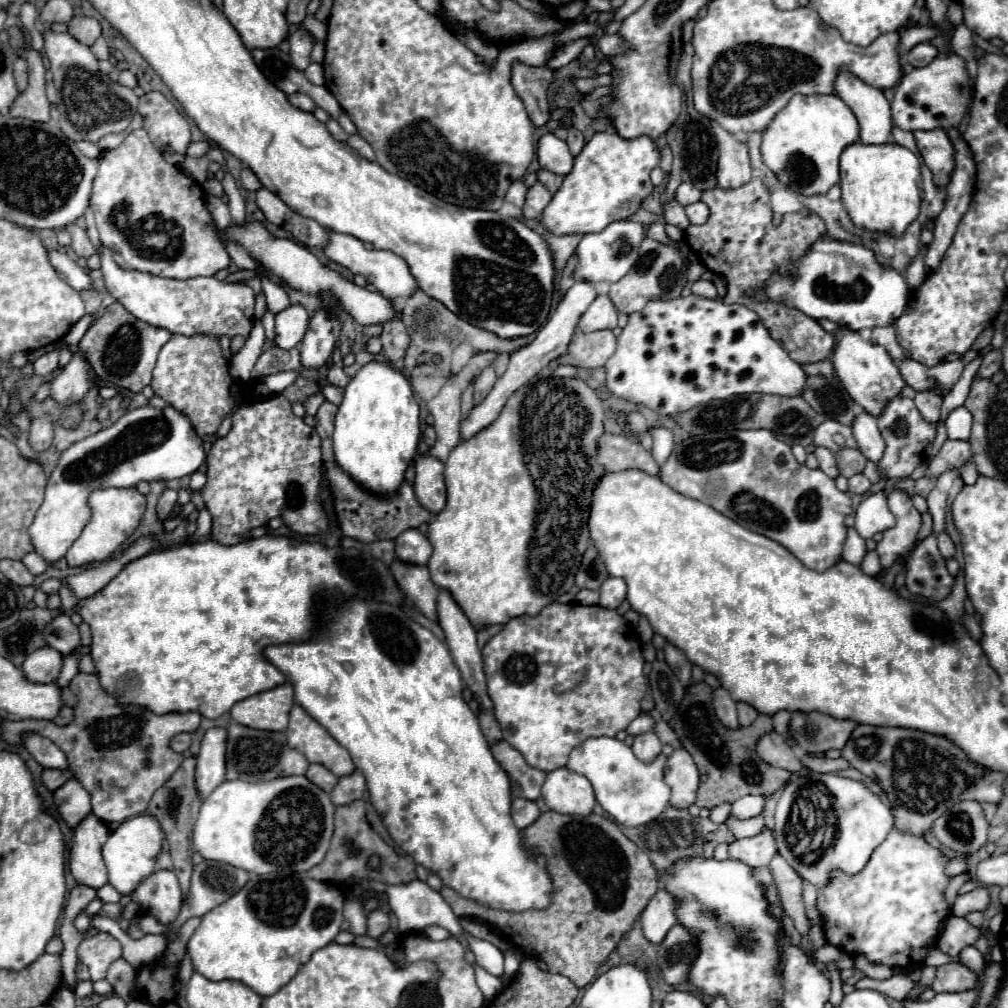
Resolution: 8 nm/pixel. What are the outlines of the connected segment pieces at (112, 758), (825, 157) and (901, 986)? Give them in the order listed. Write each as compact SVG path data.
M77 674L71 684L71 692L79 696L79 704L75 706L75 720L69 726L57 726L49 720L19 720L19 722L5 722L3 724L3 738L11 744L23 742L25 732L39 732L41 736L47 736L53 740L67 756L69 768L73 770L75 778L91 792L91 804L93 814L99 816L103 822L123 822L131 816L139 816L147 810L147 804L153 796L153 792L165 784L165 780L179 768L183 762L183 756L177 752L171 752L169 740L179 732L193 732L197 730L201 722L199 712L169 712L169 714L153 714L147 708L141 706L125 706L119 704L109 692L105 692L99 684L99 678L95 674Z
M813 94L813 96L793 96L789 104L775 116L771 126L763 132L761 154L765 166L777 176L779 182L789 186L793 192L803 196L825 194L831 186L839 182L839 156L841 152L859 140L859 124L851 108L835 94Z
M895 974L895 976L891 976L889 980L883 980L883 982L881 980L871 980L871 978L861 978L855 984L855 988L873 988L873 990L883 992L889 998L903 1000L911 992L913 980L907 974Z

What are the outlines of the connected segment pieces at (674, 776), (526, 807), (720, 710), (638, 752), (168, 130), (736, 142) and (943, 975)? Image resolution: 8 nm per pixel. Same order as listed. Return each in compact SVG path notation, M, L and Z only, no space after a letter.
M677 748L669 756L667 768L665 768L665 780L673 790L671 806L687 810L697 798L699 772L691 754L685 748Z
M515 798L513 800L513 822L515 822L517 828L521 828L521 830L527 828L539 816L541 816L541 810L539 810L537 802L525 800L525 798Z
M717 688L713 692L713 704L715 704L715 714L717 718L727 724L727 728L737 728L737 710L735 710L735 700L725 688Z
M649 730L645 734L635 736L633 742L633 752L635 756L639 756L639 760L653 760L657 754L661 754L661 740L655 734L655 730Z
M147 92L139 98L139 114L145 118L145 130L161 152L185 154L191 142L189 122L159 92Z
M711 122L711 126L719 148L719 164L717 164L719 188L739 188L739 184L747 184L747 180L751 180L747 144L729 134L727 130L719 128L719 124Z
M953 962L937 968L937 978L931 984L935 992L963 992L963 990L973 990L977 986L979 978L973 970L967 966Z

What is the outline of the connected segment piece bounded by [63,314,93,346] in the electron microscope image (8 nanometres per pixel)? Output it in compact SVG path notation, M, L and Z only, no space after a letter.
M85 314L79 322L75 322L75 324L71 326L71 330L63 336L63 340L65 340L69 346L77 346L79 340L83 338L83 334L87 332L87 328L91 326L91 322L93 322L93 318L91 318L89 314Z

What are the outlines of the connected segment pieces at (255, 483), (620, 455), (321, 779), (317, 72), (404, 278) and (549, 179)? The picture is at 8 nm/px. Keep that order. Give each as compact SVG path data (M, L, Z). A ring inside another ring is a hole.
M283 394L243 404L233 414L231 432L211 446L207 466L207 484L201 496L213 516L217 542L241 542L247 530L265 526L275 516L281 516L301 536L327 532L327 516L319 502L321 438L293 414L291 402Z
M603 434L599 440L599 464L603 464L607 472L637 468L651 476L659 474L659 464L653 460L651 452L645 450L637 440L627 436Z
M309 764L305 776L307 776L313 784L317 784L319 788L323 788L325 792L331 792L331 788L335 786L335 780L339 780L339 778L333 776L327 768L323 768L321 764Z
M311 64L307 70L305 70L305 78L315 84L315 86L323 86L325 84L325 78L323 78L323 66L321 64Z
M329 232L329 242L327 246L323 248L325 256L341 266L345 266L347 270L351 270L353 274L363 274L385 298L407 298L411 296L411 292L415 292L419 286L415 284L415 278L411 276L407 264L395 256L393 252L385 252L385 250L367 250L365 244L355 238L355 236L349 236L349 234L339 234L339 232Z
M539 170L539 182L547 184L549 192L555 194L555 192L559 190L559 184L563 182L563 176L559 176L559 174L555 174L555 172L549 172L549 170Z

